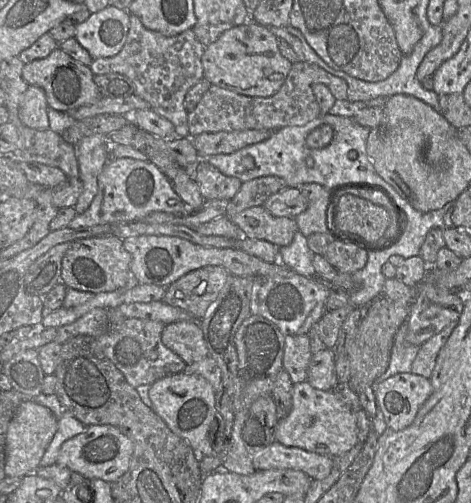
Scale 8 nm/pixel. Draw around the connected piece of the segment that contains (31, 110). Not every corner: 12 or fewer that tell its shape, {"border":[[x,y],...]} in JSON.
{"border":[[29,85],[20,101],[25,126],[49,129],[44,90]]}

